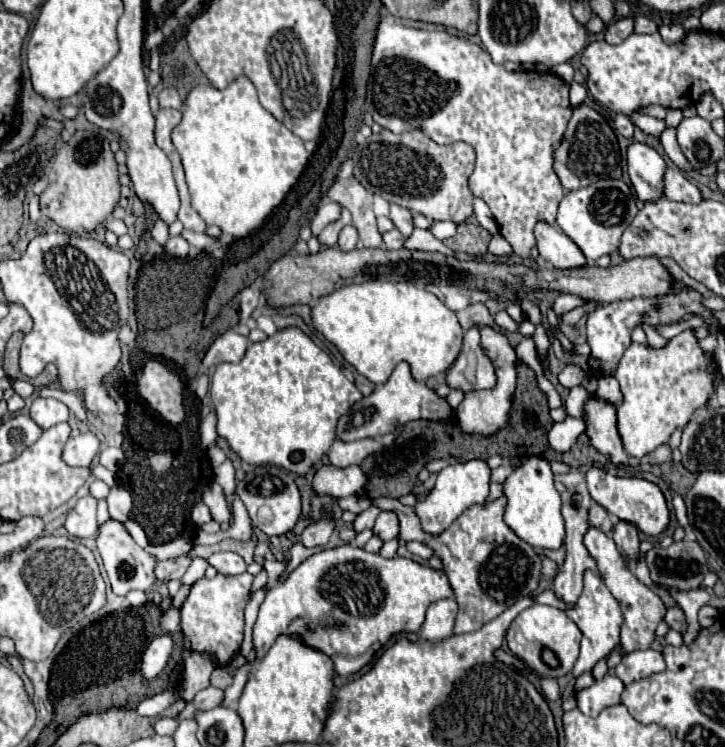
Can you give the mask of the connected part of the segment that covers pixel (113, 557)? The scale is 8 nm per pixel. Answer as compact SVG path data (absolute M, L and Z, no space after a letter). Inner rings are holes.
M110 518L108 522L100 524L96 544L98 544L98 552L102 556L102 562L108 572L114 594L126 596L130 590L150 590L152 588L152 584L156 582L154 568L156 568L158 560L134 542L134 538L128 534L128 530L124 528L122 522Z

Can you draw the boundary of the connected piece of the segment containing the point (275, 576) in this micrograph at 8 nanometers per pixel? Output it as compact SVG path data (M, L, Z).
M258 556L256 562L268 572L266 590L270 590L270 588L280 580L280 576L282 576L282 572L284 572L284 560L272 560L272 562L268 562L268 560L264 560L262 556Z

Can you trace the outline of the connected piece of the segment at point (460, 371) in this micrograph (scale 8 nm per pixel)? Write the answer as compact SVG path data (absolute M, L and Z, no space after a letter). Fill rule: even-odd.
M476 324L464 334L462 352L446 374L444 382L452 390L460 390L464 394L496 386L496 370L480 344L480 328Z

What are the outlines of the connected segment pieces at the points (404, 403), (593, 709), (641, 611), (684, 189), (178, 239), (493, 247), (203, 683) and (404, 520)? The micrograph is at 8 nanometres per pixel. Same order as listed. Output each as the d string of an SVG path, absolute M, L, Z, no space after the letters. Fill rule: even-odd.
M400 362L394 368L388 382L378 384L368 398L362 398L344 416L340 416L340 420L336 424L336 438L344 440L344 442L362 440L362 438L394 432L398 426L406 424L408 420L424 418L424 420L446 422L446 420L450 420L450 414L452 414L452 410L450 410L448 402L444 398L438 398L436 392L430 390L424 382L416 382L410 374L410 366L406 362Z
M606 674L602 680L596 680L590 688L580 690L576 694L578 708L582 710L582 714L596 718L604 708L620 704L622 690L624 690L622 680L616 678L616 676Z
M590 526L590 530L584 536L584 544L586 544L588 552L594 556L594 560L598 562L598 572L604 578L608 590L620 602L622 614L624 614L624 622L620 626L620 650L612 650L612 654L608 656L608 668L614 668L624 654L630 654L630 652L636 652L636 650L648 650L650 648L650 644L654 640L654 630L664 620L666 608L664 608L660 596L654 590L650 590L646 584L642 584L630 572L626 560L622 558L622 554L616 548L614 540L608 538L608 534L604 534L604 532L600 532L600 530L596 530L596 528Z
M666 168L664 172L664 184L662 184L662 194L668 200L678 200L678 202L700 202L702 194L700 190L686 180L686 176L678 170Z
M174 236L174 238L170 238L170 240L166 242L164 248L166 248L168 254L172 254L172 256L176 256L176 258L184 258L184 256L188 256L190 244L188 244L182 236Z
M494 234L492 242L488 246L488 252L494 254L494 256L498 256L498 258L506 258L506 256L512 254L512 248L510 248L510 244L500 234Z
M184 638L182 656L184 656L184 666L186 666L186 678L184 678L180 696L184 700L192 700L196 692L200 692L208 686L208 678L210 678L212 670L216 668L216 658L208 652L192 652L188 638Z
M504 496L494 502L474 504L472 508L464 510L448 530L440 532L440 536L428 536L420 528L420 518L416 516L414 506L406 506L394 498L378 498L380 510L394 510L398 514L402 540L418 540L430 546L434 556L442 560L460 608L454 634L466 634L482 628L486 622L494 620L506 608L510 608L516 600L532 596L538 588L542 576L542 556L504 524L504 504ZM386 502L390 502L390 506Z

